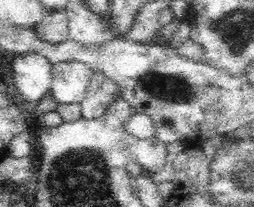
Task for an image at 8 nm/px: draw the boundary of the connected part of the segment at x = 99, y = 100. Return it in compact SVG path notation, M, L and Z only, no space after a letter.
M100 71L93 72L87 94L79 103L81 105L81 117L96 119L120 98L120 88L113 79Z

